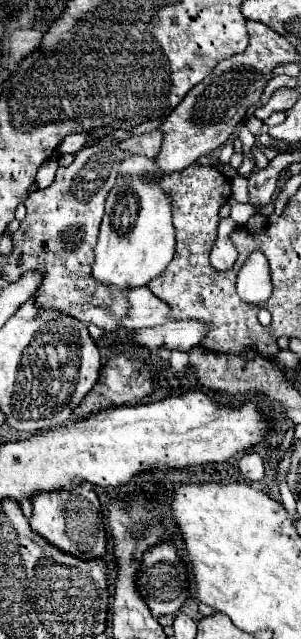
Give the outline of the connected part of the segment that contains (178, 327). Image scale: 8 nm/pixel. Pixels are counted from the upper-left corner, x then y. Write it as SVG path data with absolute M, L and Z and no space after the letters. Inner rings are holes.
M180 319L164 323L162 327L138 329L132 341L148 349L158 349L164 345L168 349L190 351L190 347L198 345L206 337L206 331L210 331L210 325L204 321Z

